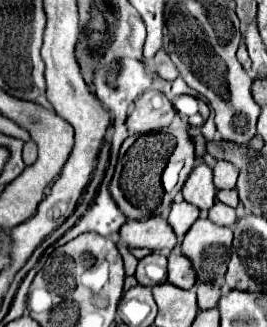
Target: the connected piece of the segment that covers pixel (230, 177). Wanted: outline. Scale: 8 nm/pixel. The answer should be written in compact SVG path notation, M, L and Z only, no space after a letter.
M217 161L217 165L213 167L213 173L215 173L215 187L217 189L235 189L237 169L233 163Z

